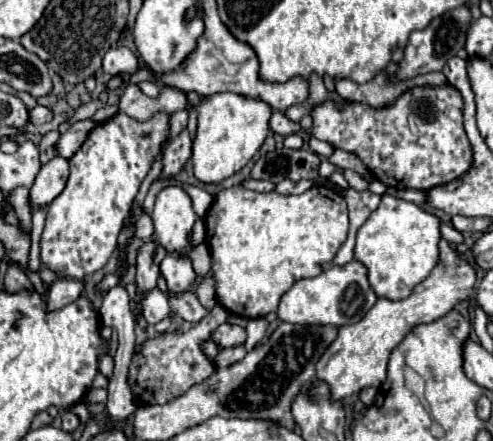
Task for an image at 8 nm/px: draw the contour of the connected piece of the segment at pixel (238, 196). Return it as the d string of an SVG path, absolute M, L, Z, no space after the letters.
M316 184L300 196L282 196L278 192L260 194L244 186L220 190L216 202L206 214L206 244L212 258L212 278L216 280L216 300L232 314L242 318L262 318L278 310L280 298L294 282L318 276L332 262L348 236L346 200L334 188Z

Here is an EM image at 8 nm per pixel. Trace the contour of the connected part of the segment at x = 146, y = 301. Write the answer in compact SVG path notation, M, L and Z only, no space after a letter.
M154 288L154 290L144 292L142 298L140 298L140 308L142 308L142 316L146 318L148 324L156 324L164 316L170 314L168 296L160 288Z

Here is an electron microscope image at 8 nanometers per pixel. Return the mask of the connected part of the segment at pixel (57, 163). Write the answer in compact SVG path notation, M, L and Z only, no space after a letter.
M52 158L44 164L30 186L30 206L32 210L40 210L48 206L66 186L68 180L68 160L66 158Z

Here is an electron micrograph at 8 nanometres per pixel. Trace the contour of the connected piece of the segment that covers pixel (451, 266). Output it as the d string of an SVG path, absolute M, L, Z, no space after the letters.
M444 238L438 242L438 248L440 248L438 266L430 272L430 276L424 282L420 282L412 290L408 298L398 302L378 298L374 308L360 322L352 326L342 326L338 332L338 338L326 348L326 352L316 364L314 382L326 382L330 388L332 400L344 400L348 396L360 394L360 390L370 386L380 388L380 384L386 380L390 352L402 342L402 338L414 326L428 324L442 318L460 300L470 296L476 284L474 268L456 250L452 250Z

